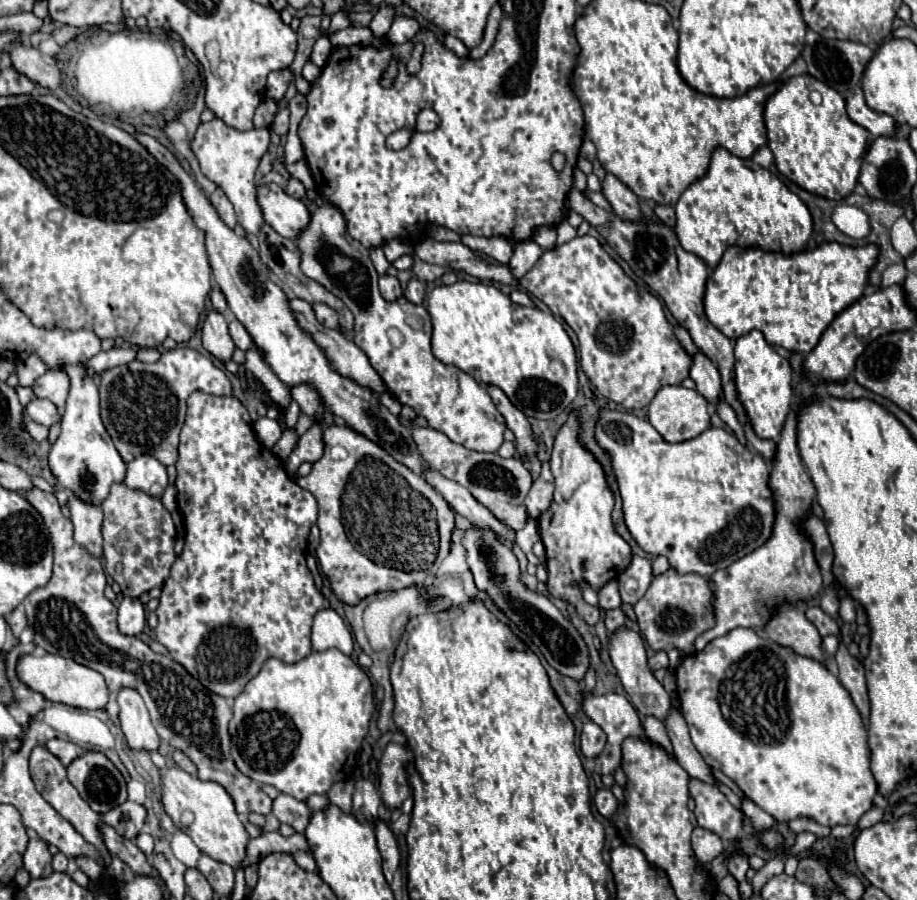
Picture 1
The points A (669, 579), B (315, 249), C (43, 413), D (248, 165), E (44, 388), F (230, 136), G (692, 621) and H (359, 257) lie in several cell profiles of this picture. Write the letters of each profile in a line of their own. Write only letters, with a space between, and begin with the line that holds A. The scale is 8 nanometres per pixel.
A G
B H
C
D F
E

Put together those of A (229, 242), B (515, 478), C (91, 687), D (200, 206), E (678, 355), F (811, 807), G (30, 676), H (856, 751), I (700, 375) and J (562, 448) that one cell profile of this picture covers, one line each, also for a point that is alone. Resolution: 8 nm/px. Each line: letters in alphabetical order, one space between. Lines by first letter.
A D
B
C G
E
F H
I
J

